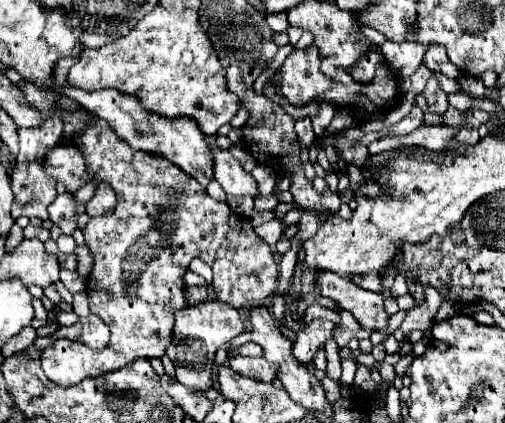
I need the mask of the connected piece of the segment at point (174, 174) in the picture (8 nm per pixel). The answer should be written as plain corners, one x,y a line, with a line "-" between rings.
92,116
88,126
72,134
74,146
86,160
90,180
96,184
108,184
116,192
116,208
98,218
90,218
84,226
86,246
94,254
94,268
88,276
88,296
92,314
100,316
112,332
110,346
104,350
89,351
78,341
62,338
42,352
42,368
46,376
58,386
74,386
82,378
98,376
116,368
122,368
138,358
160,358
164,356
174,334
174,312
186,306
184,300
184,272
192,258
202,258
214,270
214,292
220,302
232,308
252,308
278,288
278,264
270,252
270,246
254,232
250,220
236,214
226,204
212,200
204,186
198,184
182,168
174,166
166,158
138,152
114,134
110,124
98,116

